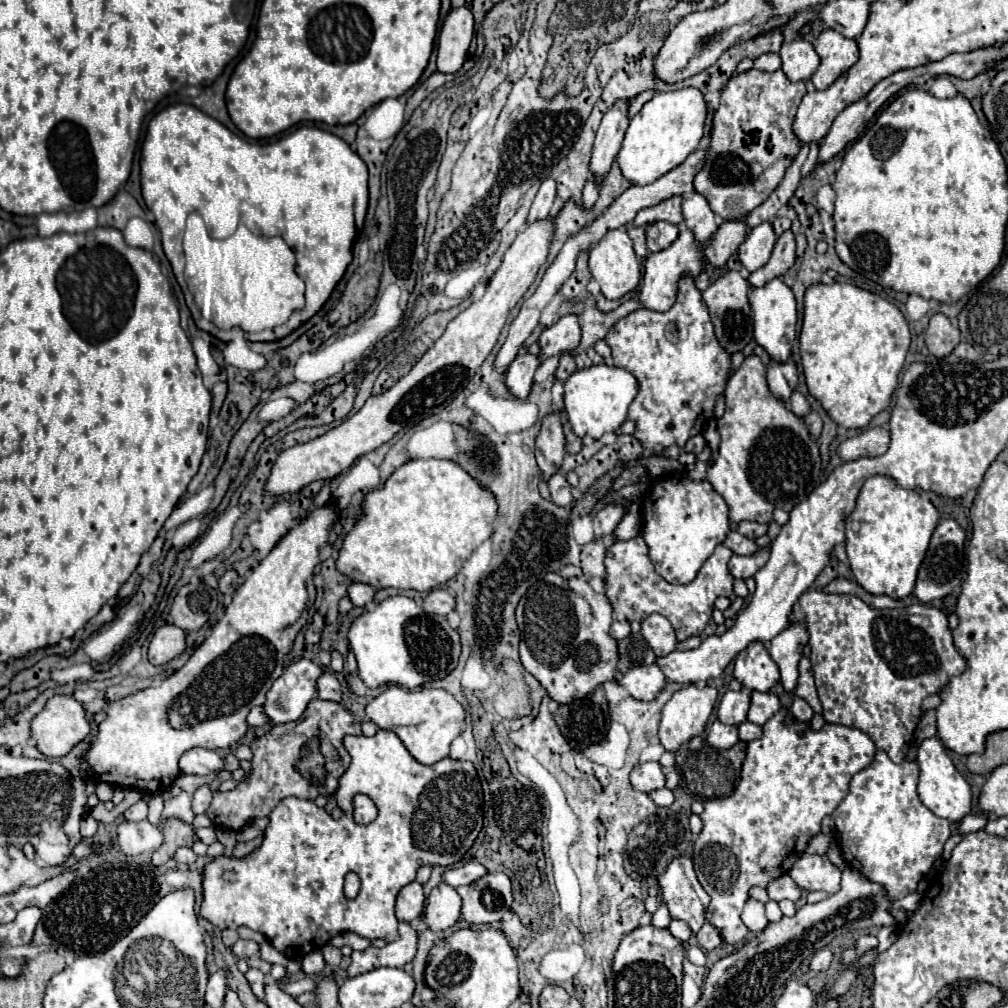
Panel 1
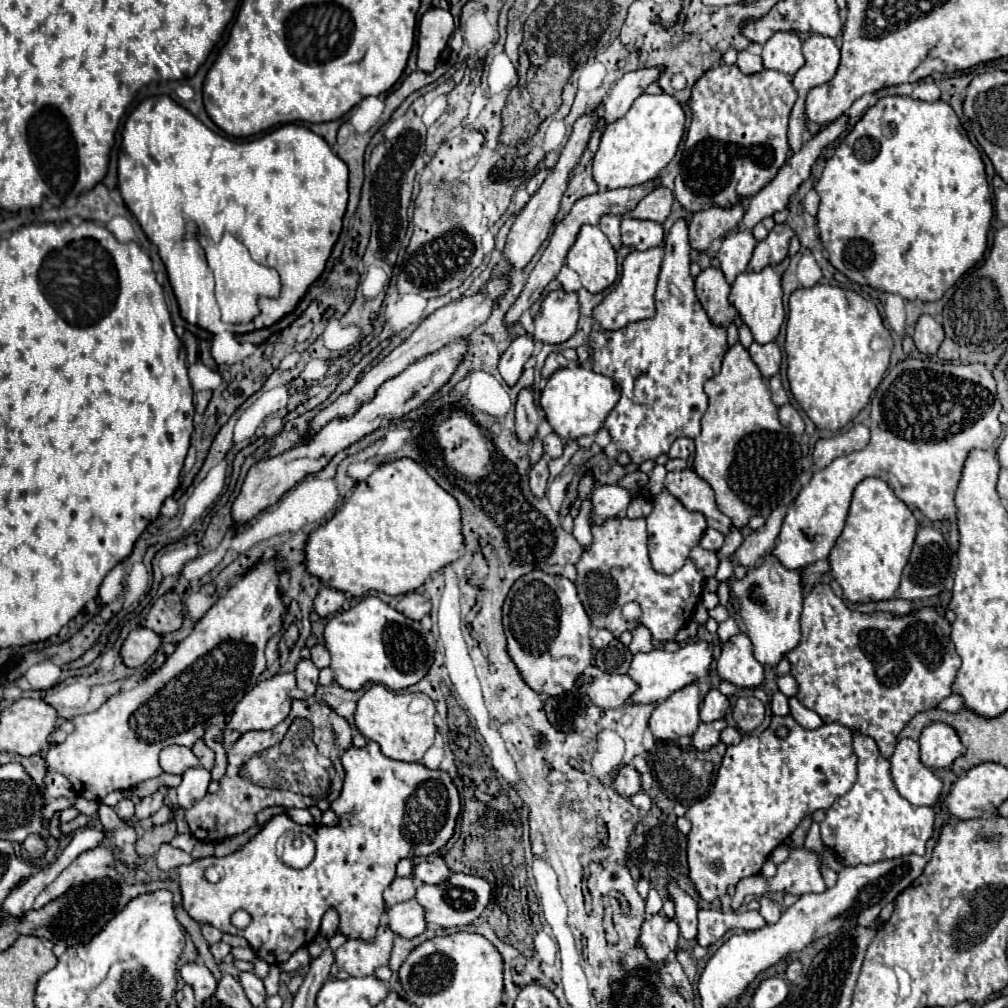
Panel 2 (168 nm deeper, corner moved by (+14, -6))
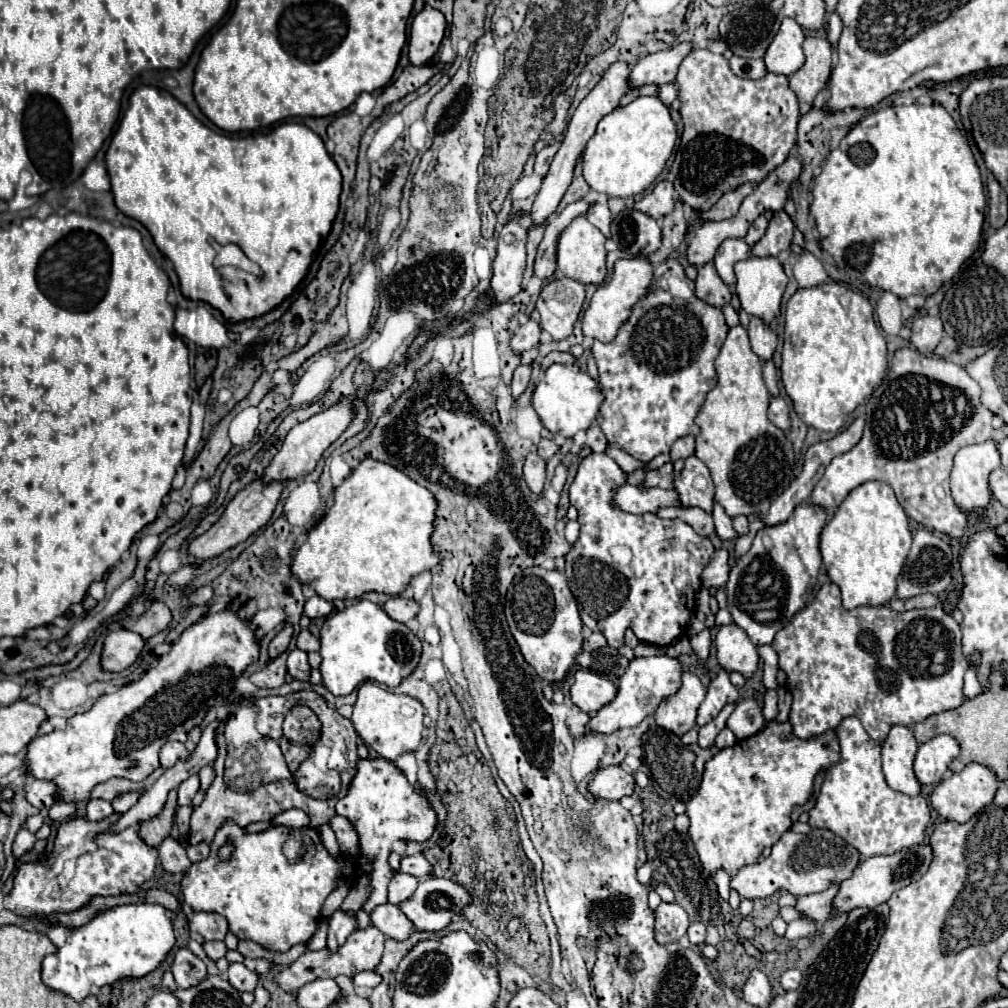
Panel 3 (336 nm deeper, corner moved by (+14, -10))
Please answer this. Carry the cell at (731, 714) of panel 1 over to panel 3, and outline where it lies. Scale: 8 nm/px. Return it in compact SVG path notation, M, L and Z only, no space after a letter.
M720 670L718 676L710 682L708 692L704 702L698 708L698 716L696 716L696 726L704 726L706 722L710 722L712 718L718 716L718 712L726 706L726 704L734 704L738 702L740 694L738 690L732 686L732 682L728 680L728 672Z

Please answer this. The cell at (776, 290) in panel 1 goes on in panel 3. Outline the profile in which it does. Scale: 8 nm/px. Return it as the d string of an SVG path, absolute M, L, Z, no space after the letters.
M748 256L746 260L740 260L734 270L736 270L736 278L738 278L734 290L740 298L742 308L752 316L762 318L764 322L772 322L780 312L780 300L782 300L782 294L788 284L788 276L784 274L780 260L776 256L764 256L764 258Z

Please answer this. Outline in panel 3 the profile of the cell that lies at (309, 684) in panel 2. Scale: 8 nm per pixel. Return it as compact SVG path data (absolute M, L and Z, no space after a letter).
M292 650L288 654L288 660L286 660L286 666L288 666L288 674L296 680L308 680L310 676L310 664L308 664L308 656L306 652L302 650Z

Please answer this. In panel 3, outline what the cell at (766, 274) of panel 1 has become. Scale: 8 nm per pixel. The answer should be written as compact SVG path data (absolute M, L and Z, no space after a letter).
M780 210L770 218L766 234L752 246L752 256L778 256L782 250L788 250L794 234L792 218Z

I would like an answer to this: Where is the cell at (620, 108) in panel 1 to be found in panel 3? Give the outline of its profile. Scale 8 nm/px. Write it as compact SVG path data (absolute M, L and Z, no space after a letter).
M682 42L668 50L660 50L644 56L642 60L636 62L636 66L632 66L630 86L640 88L644 84L662 86L662 84L674 82L678 66L690 50L692 50L692 42Z

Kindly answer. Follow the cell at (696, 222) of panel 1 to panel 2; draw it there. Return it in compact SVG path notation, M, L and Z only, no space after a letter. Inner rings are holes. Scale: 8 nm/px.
M678 218L678 220L674 222L674 226L670 228L670 232L668 232L668 236L666 236L666 240L664 240L664 248L666 248L666 254L664 254L664 262L662 262L662 270L660 270L660 278L658 278L658 286L656 286L656 316L654 316L654 318L648 318L648 320L640 320L640 322L626 324L624 328L618 328L618 330L602 330L602 328L594 326L594 328L592 328L592 334L590 334L590 342L588 342L588 344L592 346L592 350L594 350L594 354L592 354L594 372L604 374L604 376L610 376L610 378L620 386L620 400L618 400L618 404L614 406L614 410L608 414L604 426L610 430L612 442L614 442L614 446L618 448L618 452L626 452L634 464L642 464L642 462L646 462L646 460L656 460L660 454L668 454L668 450L670 450L670 446L672 446L672 442L674 442L676 438L682 438L682 436L686 436L686 438L696 438L696 436L700 434L700 420L702 420L702 416L704 416L704 412L706 412L706 408L708 408L708 396L706 396L706 392L704 392L704 384L706 384L710 378L714 378L714 376L718 374L720 362L722 362L722 358L724 358L724 354L726 354L726 350L728 350L728 346L726 346L726 330L714 326L714 324L706 318L704 308L700 306L698 298L694 296L694 280L692 280L692 276L690 276L690 270L688 270L688 266L690 266L688 222L686 222L684 218ZM670 286L676 286L676 288L680 290L680 294L676 296L676 294L670 290Z

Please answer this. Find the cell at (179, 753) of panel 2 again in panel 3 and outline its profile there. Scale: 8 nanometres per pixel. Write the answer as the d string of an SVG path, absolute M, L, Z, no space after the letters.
M166 742L160 750L160 766L162 768L170 768L174 766L174 762L188 758L188 750L182 742Z

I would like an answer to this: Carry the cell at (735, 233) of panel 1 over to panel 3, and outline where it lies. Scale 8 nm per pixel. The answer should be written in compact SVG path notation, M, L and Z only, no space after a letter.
M742 184L742 186L734 188L732 192L726 192L726 194L724 194L708 212L704 212L702 216L704 216L704 218L710 218L710 220L732 218L732 216L738 212L742 200L744 200L752 190L754 190L754 184Z

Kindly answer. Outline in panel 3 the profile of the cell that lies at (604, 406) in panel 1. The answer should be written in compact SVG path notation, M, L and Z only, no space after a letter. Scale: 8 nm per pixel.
M552 364L544 374L542 380L536 384L532 394L532 406L538 412L542 424L552 434L562 434L572 438L578 430L588 430L588 426L596 420L598 410L602 404L602 390L596 380L592 380L586 372L582 372L576 364Z

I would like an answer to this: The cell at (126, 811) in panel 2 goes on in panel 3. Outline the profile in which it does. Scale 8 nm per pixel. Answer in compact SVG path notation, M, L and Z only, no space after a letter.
M130 790L130 792L124 792L124 794L120 794L120 796L116 796L116 798L112 800L112 806L114 806L116 812L124 814L124 812L128 812L128 810L140 800L142 794L144 794L144 790Z

